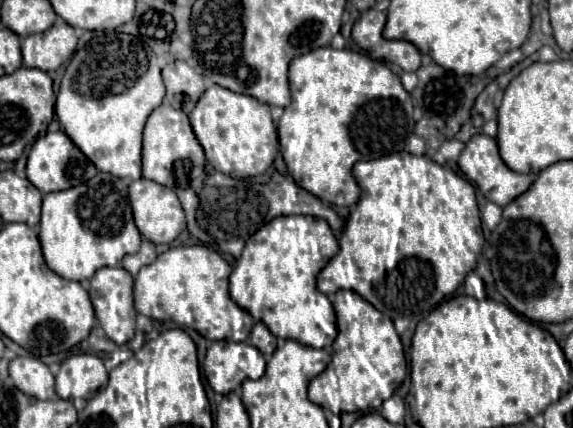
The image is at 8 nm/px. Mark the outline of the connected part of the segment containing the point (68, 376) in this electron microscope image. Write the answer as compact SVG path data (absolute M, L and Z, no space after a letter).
M71 355L61 363L55 377L55 391L61 399L91 399L95 393L105 389L105 381L107 371L97 355Z

